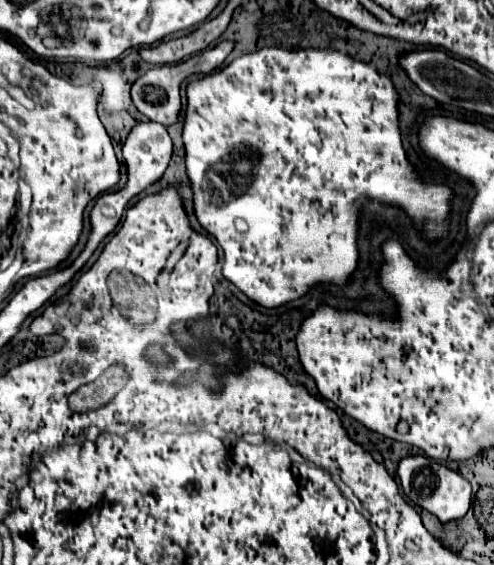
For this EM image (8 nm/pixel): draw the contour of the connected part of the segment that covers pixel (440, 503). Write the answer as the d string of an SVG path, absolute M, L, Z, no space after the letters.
M409 455L405 459L401 459L399 467L397 467L397 475L403 487L403 493L409 501L413 501L415 505L427 509L429 513L437 515L439 521L453 521L453 519L461 519L469 507L471 507L471 483L461 477L459 473L451 471L449 467L423 457L423 455Z

